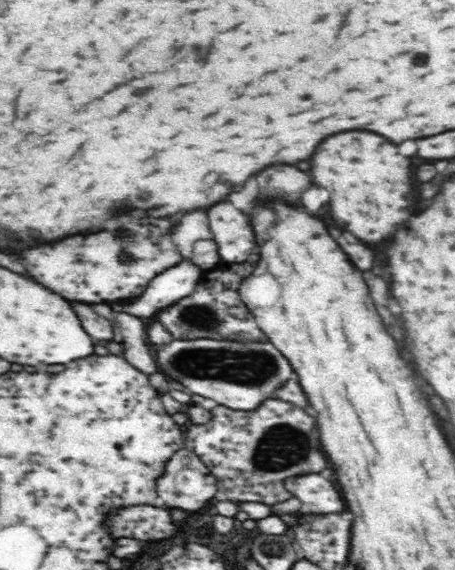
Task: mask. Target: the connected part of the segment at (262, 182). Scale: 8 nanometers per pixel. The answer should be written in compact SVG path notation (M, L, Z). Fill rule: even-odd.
M276 165L262 171L256 177L256 182L262 187L260 195L278 195L278 199L286 199L286 203L298 203L298 207L302 205L302 193L312 185L306 173L288 165Z

